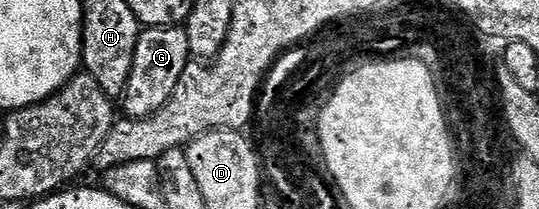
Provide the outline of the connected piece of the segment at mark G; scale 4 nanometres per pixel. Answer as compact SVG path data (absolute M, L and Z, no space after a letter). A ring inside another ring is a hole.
M154 25L145 28L134 51L134 67L128 85L124 88L122 104L129 118L143 119L156 113L174 95L182 71L190 64L190 41L187 31L180 25Z

